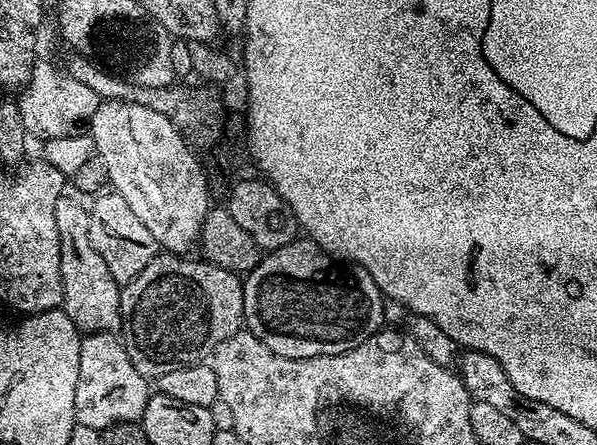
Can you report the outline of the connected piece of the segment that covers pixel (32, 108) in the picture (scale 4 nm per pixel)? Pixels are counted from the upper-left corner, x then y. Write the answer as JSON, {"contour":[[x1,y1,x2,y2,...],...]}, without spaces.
{"contour":[[43,62,32,66,31,77,17,96,25,130,32,137,40,136,43,142,72,135,78,124,86,125,90,121,100,102,99,96,89,86,77,82,77,78,67,75,66,71,59,69,58,72,53,65]]}

